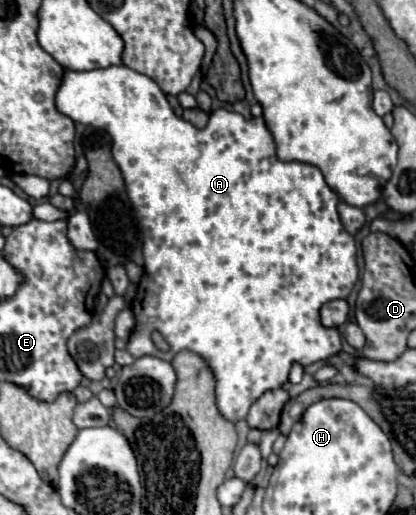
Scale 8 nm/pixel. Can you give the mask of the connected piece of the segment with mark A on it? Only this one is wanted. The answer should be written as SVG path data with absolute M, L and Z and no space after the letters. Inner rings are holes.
M110 66L104 70L90 70L90 72L64 72L62 86L56 94L56 106L62 114L70 116L74 122L94 126L100 130L106 130L112 140L114 140L114 160L122 170L124 184L126 184L126 194L136 210L136 218L142 228L144 236L144 274L138 284L136 298L132 302L132 312L136 318L136 326L126 342L126 350L134 356L156 356L162 360L172 360L180 350L190 350L198 356L204 358L208 368L214 372L214 382L216 382L216 404L220 414L236 424L246 418L250 406L254 400L258 400L266 390L276 390L286 384L288 372L294 362L308 366L318 360L328 360L334 354L342 352L342 338L338 328L324 328L320 324L320 308L334 300L334 298L344 298L350 294L352 286L358 280L358 264L356 264L356 242L354 238L344 230L336 206L338 206L338 194L334 194L328 184L324 184L322 172L304 162L282 162L276 158L274 152L274 140L272 134L264 122L264 118L250 118L246 120L238 112L230 112L226 108L218 108L210 112L210 120L204 128L196 128L190 122L178 118L174 110L170 108L164 92L158 88L154 80L148 76L134 72L126 66ZM158 330L166 342L170 344L170 352L160 352L154 342L152 342L152 332Z

